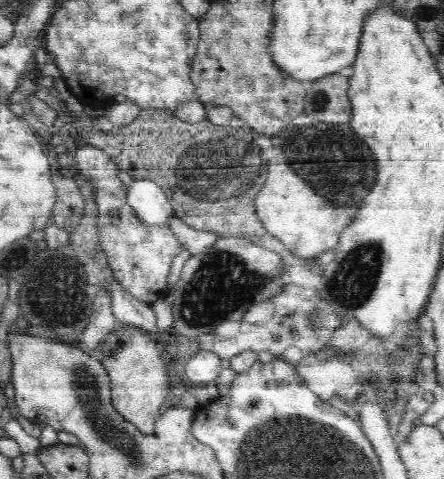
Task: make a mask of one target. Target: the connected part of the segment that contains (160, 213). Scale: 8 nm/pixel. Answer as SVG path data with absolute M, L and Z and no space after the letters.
M133 180L128 185L127 204L135 212L135 216L147 225L168 224L173 216L167 195L153 181Z

